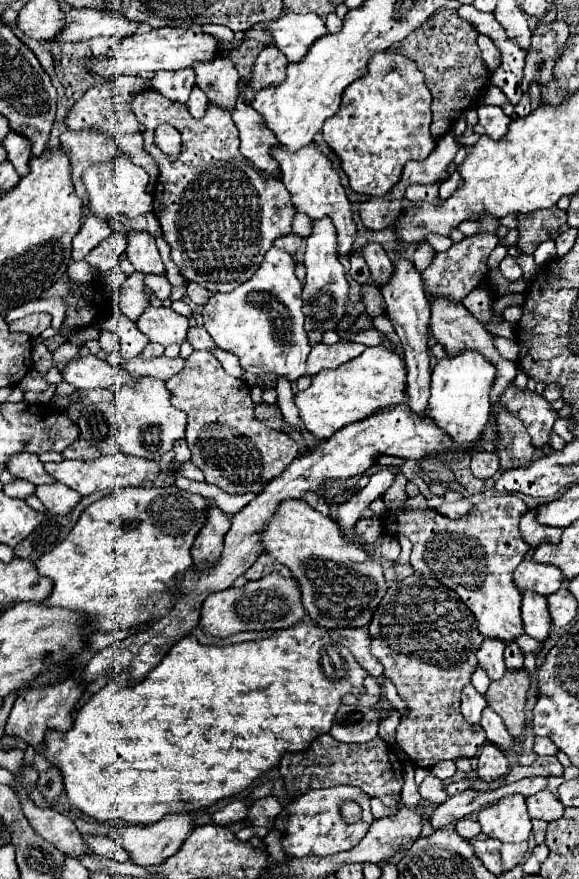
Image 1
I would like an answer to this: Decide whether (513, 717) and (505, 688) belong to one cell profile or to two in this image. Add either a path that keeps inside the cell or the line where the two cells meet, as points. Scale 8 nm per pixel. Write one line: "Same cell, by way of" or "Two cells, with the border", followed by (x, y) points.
Same cell, by way of (513, 703)

